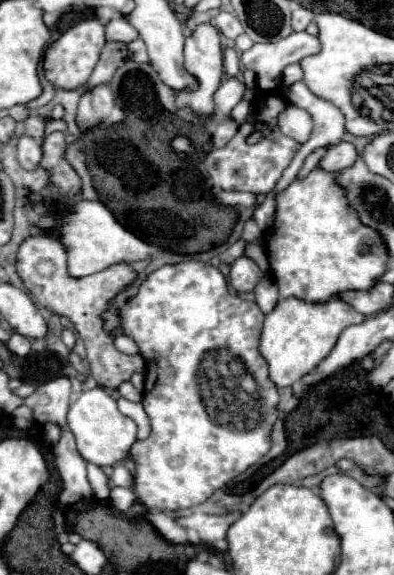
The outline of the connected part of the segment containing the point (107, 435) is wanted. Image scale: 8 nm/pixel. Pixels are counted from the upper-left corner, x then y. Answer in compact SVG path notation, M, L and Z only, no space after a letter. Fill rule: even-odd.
M103 387L81 391L81 395L69 407L67 427L75 435L77 449L81 453L81 457L89 463L99 465L99 467L117 465L117 463L125 461L131 445L135 443L135 433L137 433L135 421L131 421L129 417L119 413L117 403Z

